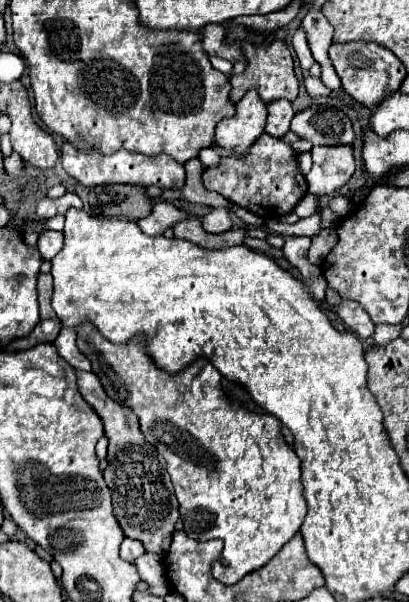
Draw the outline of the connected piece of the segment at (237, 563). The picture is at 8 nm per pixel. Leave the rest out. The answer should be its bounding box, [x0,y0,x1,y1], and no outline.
[75,322,307,584]

